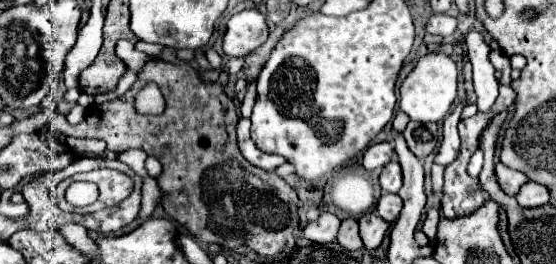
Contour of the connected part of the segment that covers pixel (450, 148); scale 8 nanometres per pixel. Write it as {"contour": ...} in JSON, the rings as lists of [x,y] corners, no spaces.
{"contour":[[[466,97],[454,107],[454,111],[444,119],[444,137],[442,137],[442,145],[440,145],[440,149],[438,149],[438,155],[436,155],[436,163],[440,163],[440,165],[448,165],[448,163],[452,163],[454,159],[456,159],[456,155],[458,155],[458,147],[460,147],[460,139],[458,139],[458,129],[456,129],[456,125],[458,125],[458,121],[460,121],[460,113],[462,113],[462,109],[466,107]]]}

